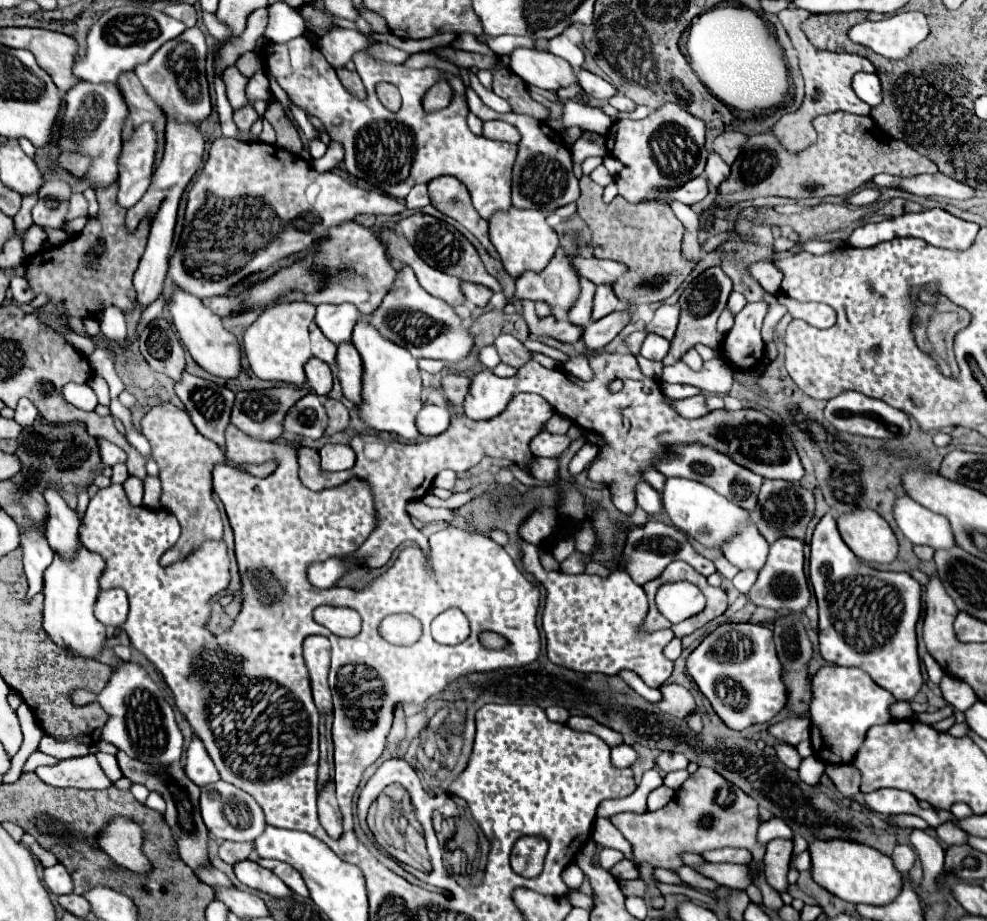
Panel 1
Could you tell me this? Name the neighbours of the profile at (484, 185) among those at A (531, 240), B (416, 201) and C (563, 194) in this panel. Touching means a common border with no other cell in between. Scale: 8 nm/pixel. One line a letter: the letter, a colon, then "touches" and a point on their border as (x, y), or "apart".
A: touches (500, 211)
B: touches (411, 189)
C: touches (511, 175)

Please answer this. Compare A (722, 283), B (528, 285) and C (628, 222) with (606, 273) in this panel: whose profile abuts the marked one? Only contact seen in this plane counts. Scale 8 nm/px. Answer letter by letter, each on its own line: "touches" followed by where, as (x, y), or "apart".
A: apart
B: touches (575, 267)
C: touches (614, 260)

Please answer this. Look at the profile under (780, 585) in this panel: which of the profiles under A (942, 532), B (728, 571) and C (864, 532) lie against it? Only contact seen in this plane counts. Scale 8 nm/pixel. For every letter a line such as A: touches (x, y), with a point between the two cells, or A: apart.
A: apart
B: apart
C: apart

